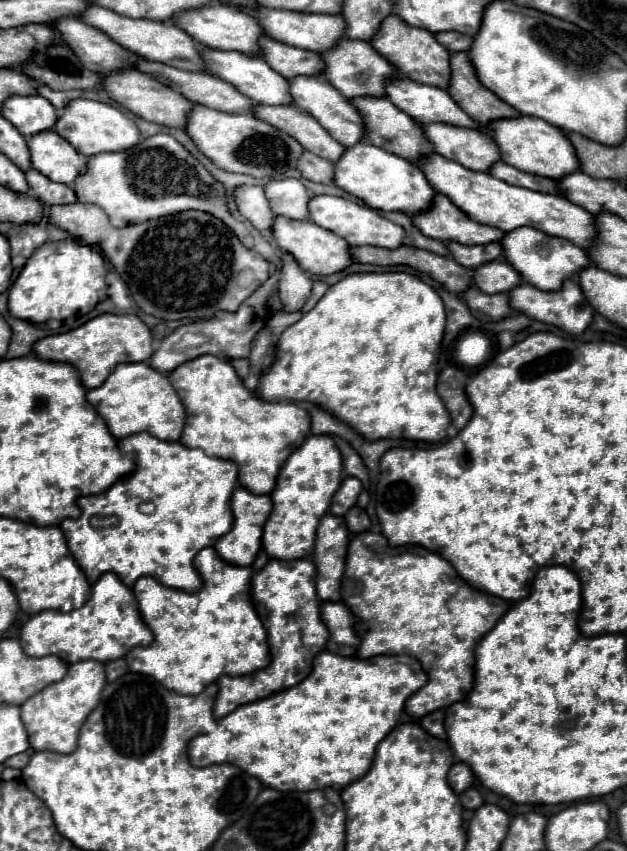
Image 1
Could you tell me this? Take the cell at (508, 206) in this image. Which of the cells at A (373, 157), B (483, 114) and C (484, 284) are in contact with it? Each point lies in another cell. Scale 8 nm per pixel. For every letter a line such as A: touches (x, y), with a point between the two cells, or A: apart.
A: touches (425, 177)
B: apart
C: apart

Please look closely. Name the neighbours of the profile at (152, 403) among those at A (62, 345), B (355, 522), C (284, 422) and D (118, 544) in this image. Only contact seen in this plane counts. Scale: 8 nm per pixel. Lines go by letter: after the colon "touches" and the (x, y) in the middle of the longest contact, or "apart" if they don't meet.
A: touches (112, 371)
B: apart
C: touches (181, 402)
D: touches (150, 435)

